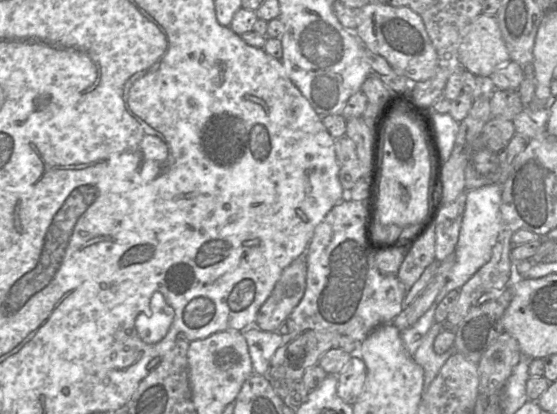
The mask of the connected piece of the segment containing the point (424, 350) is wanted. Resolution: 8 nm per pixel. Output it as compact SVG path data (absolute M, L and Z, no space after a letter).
M435 322L413 355L414 361L424 369L423 392L428 389L429 385L435 379L445 362L457 353L454 346L443 354L436 354L434 352L434 340L437 335L443 331L443 329L442 324Z

